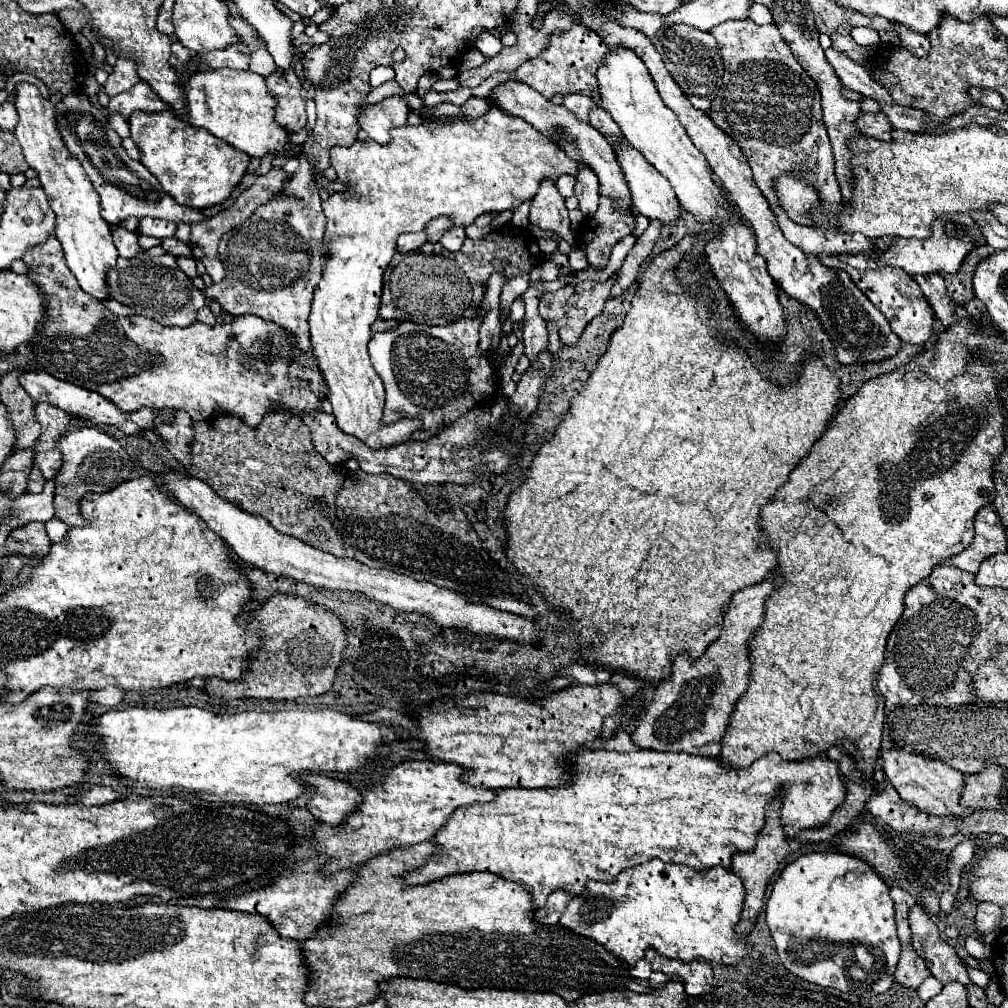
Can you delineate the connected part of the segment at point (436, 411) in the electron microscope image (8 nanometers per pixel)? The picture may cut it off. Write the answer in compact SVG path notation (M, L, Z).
M483 315L461 319L447 327L401 321L397 329L375 333L371 337L369 355L387 391L381 419L383 425L411 417L421 419L425 431L441 431L463 417L471 407L477 407L499 393L499 381L493 377L495 367L479 349L477 335L481 321Z

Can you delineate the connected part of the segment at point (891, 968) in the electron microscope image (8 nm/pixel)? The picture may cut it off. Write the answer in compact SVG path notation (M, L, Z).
M805 853L789 863L773 885L765 907L767 925L775 939L781 963L793 975L821 987L833 987L855 997L885 993L895 981L895 963L901 943L893 921L893 901L885 881L861 859L845 853Z

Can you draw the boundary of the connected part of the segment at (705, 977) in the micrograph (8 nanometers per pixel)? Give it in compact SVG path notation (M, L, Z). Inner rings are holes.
M655 949L645 951L645 961L651 965L653 971L660 971L668 976L677 975L683 979L685 993L690 997L709 993L715 986L713 971L711 971L709 963L705 963L705 961L684 963L680 960L667 959L667 957L659 955ZM688 985L699 985L699 987L692 988Z

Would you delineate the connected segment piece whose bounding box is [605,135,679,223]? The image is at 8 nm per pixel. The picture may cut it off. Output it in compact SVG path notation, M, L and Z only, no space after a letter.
M605 135L605 139L613 145L613 151L615 151L615 157L617 157L617 163L625 175L625 181L629 185L629 191L631 191L631 199L633 199L633 209L645 217L649 217L651 221L653 219L659 219L663 223L673 223L679 219L679 201L673 193L673 187L669 185L669 181L655 169L651 167L651 163L647 163L647 159L635 151L633 147L629 147L629 143L625 143L625 137L613 137L613 135Z

